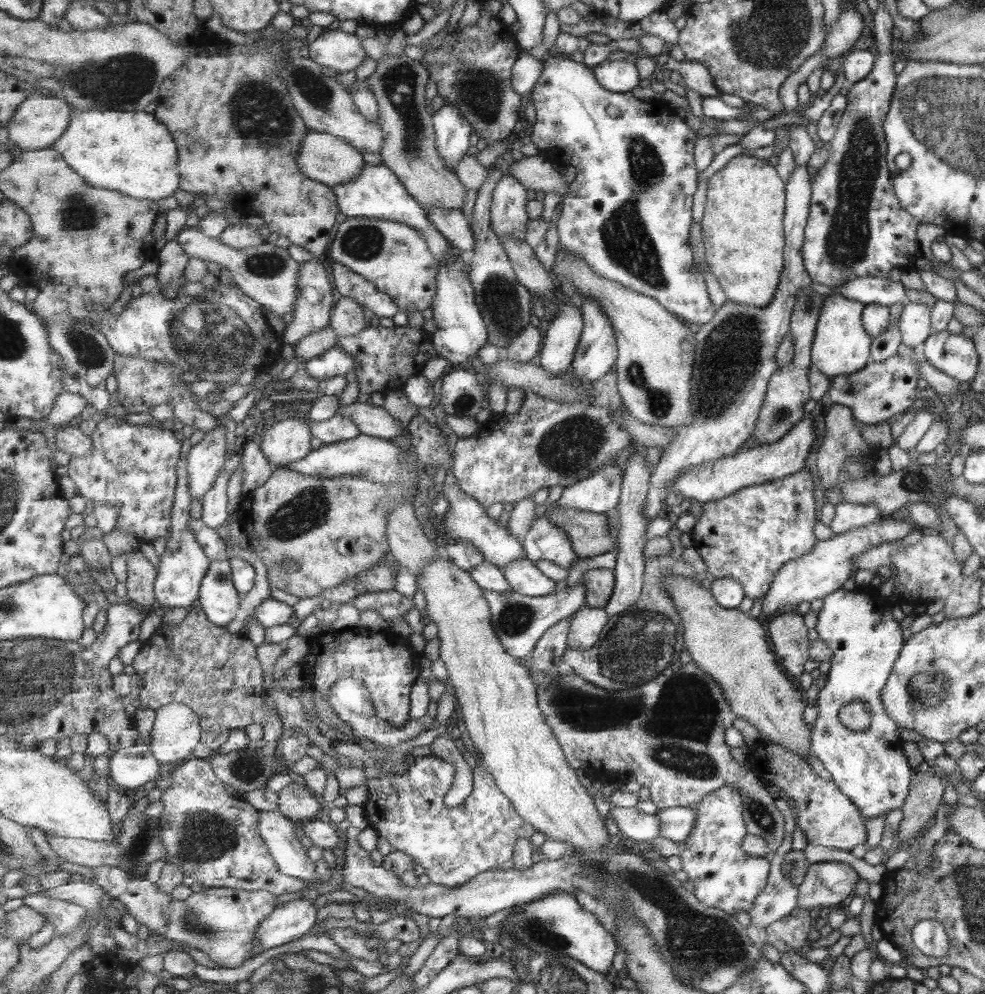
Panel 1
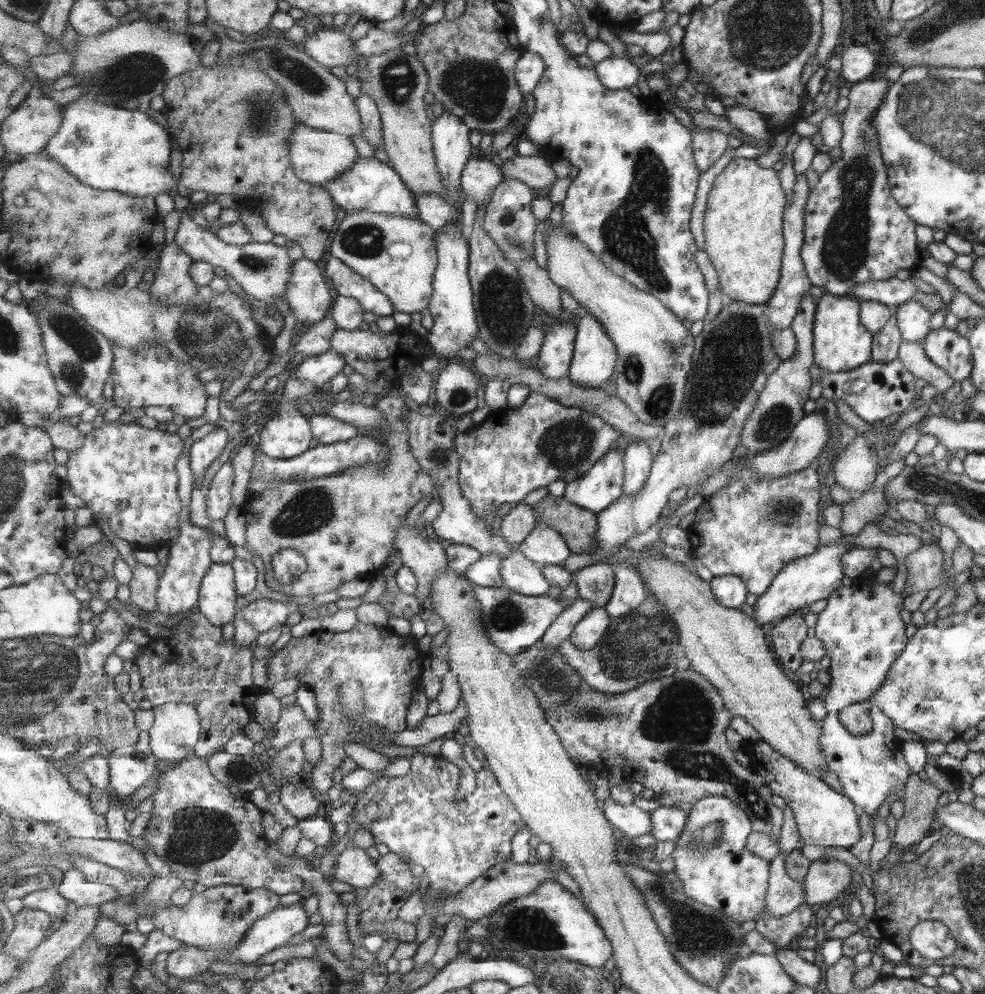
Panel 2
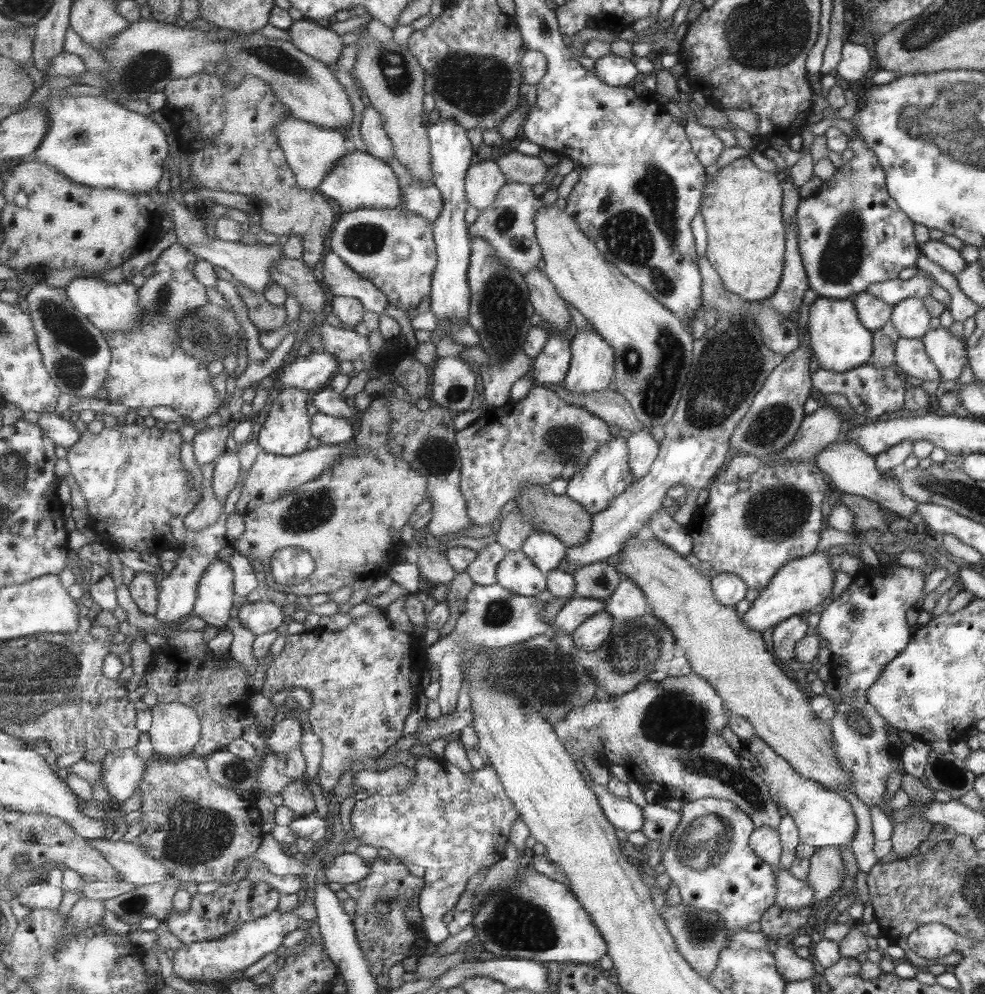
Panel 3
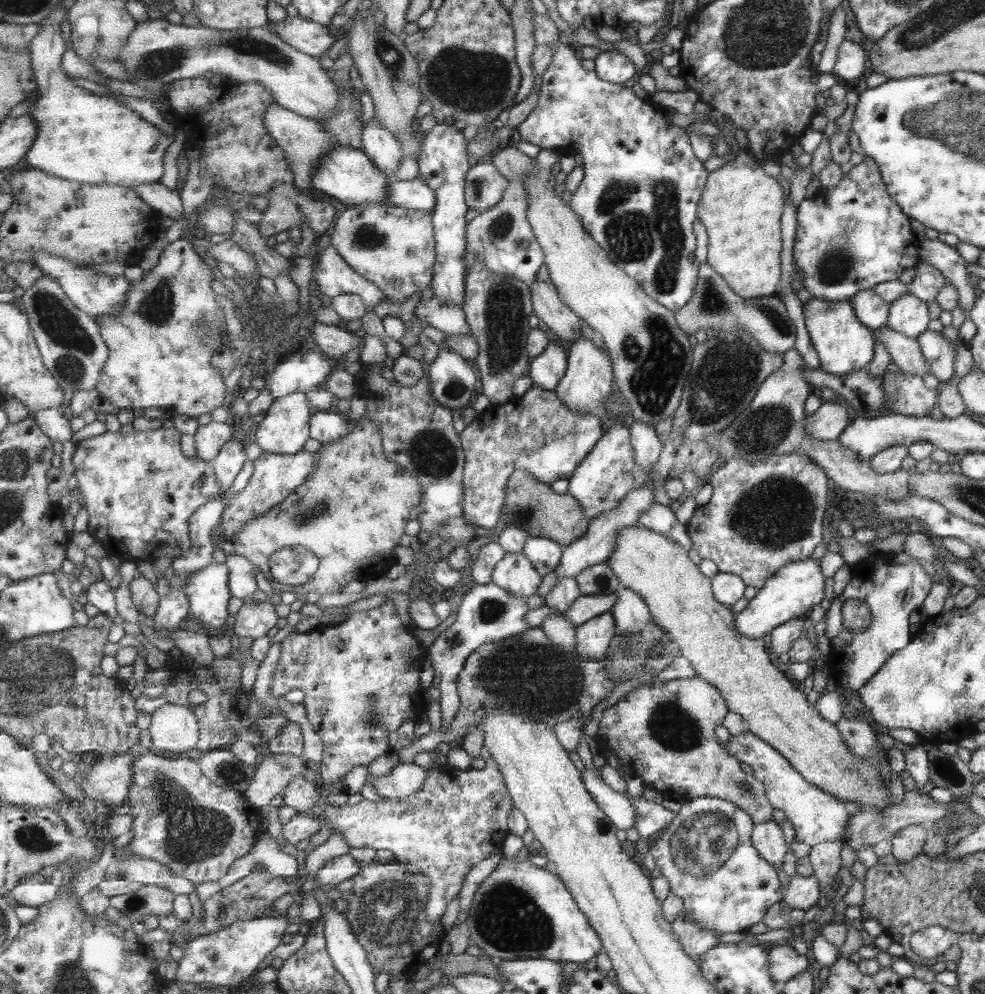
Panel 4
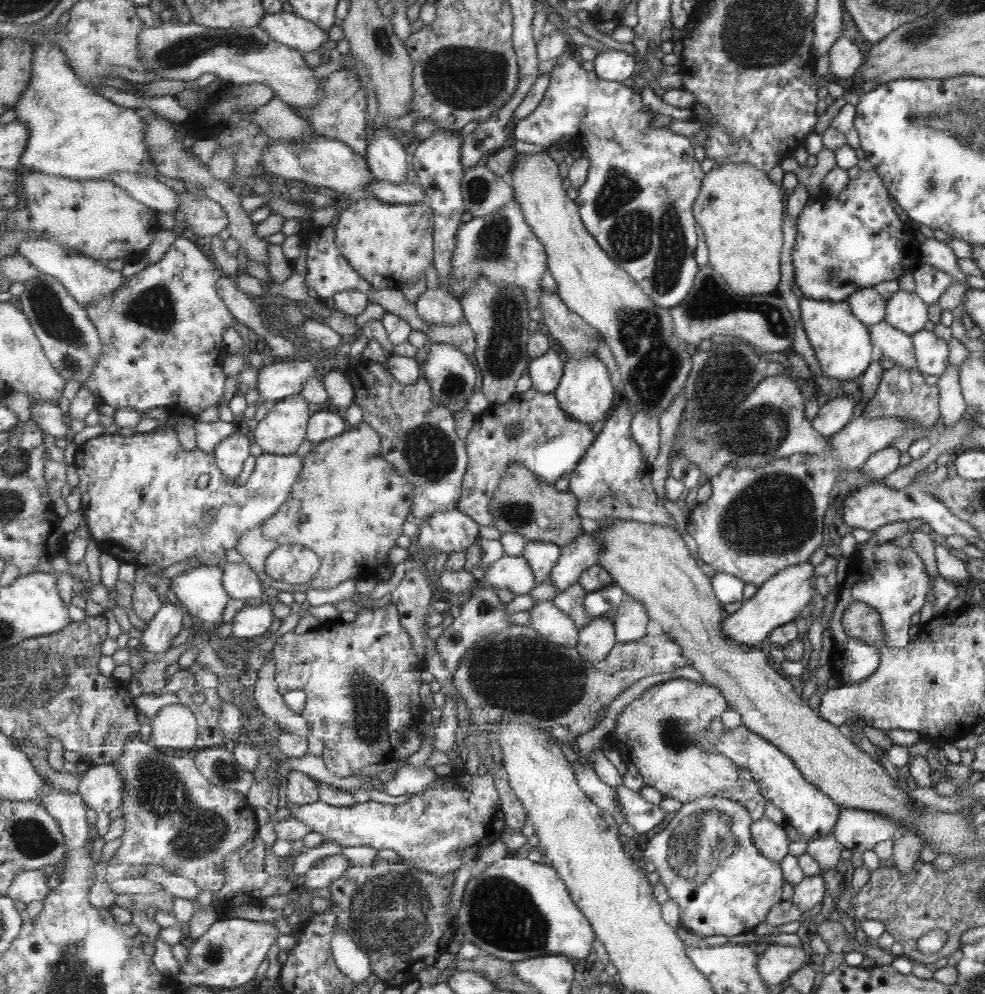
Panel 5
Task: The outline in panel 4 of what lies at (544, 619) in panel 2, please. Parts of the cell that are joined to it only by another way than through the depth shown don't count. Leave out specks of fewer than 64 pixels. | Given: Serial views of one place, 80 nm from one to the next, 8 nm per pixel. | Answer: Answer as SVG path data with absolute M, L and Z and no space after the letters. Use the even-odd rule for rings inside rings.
M494 583L472 584L460 602L455 622L441 632L429 647L431 666L441 676L439 688L442 692L440 703L442 704L444 728L452 726L457 713L461 710L462 700L456 680L459 678L459 673L465 668L467 658L472 656L477 648L489 644L489 641L506 639L527 631L529 626L525 622L525 614L528 610L525 601L525 598L515 597Z

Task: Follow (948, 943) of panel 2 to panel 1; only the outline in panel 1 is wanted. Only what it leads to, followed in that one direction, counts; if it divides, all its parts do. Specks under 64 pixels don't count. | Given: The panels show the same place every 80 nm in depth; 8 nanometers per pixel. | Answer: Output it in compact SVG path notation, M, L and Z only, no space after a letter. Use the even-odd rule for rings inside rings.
M923 919L911 930L912 943L920 955L941 958L948 953L948 936L944 926L935 919Z

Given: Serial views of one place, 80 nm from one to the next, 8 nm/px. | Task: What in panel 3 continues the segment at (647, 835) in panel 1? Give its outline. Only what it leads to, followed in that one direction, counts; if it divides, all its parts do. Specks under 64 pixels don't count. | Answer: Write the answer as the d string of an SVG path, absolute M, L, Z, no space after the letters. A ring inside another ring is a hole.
M593 783L592 790L597 794L604 813L619 830L627 834L642 830L645 824L644 808L633 804L629 798L619 798L609 791L608 786Z

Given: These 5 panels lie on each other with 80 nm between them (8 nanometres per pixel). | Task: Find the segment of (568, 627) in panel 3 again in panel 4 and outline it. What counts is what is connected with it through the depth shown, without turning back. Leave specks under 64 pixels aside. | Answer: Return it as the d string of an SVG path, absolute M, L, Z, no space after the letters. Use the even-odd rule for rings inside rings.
M617 593L582 595L573 603L571 610L565 612L565 616L569 617L575 626L579 626L588 620L610 612L616 604Z

